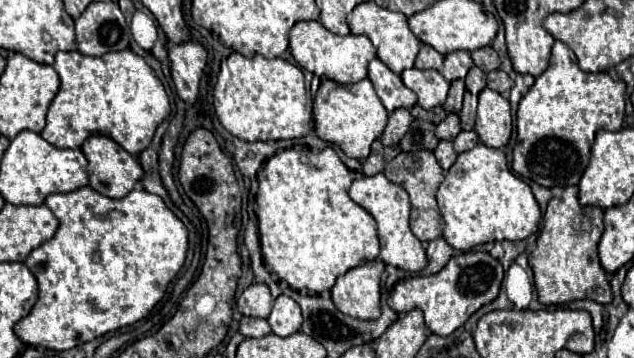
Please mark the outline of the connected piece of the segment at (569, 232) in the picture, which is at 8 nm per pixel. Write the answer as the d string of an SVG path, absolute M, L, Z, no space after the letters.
M569 186L563 190L561 198L551 198L541 234L537 238L537 248L529 254L529 266L535 276L535 290L539 302L545 306L567 304L571 300L589 298L599 304L609 304L613 298L609 280L605 270L599 264L597 244L603 234L603 210L595 208L591 218L591 230L581 230L581 204L579 204L579 188Z

